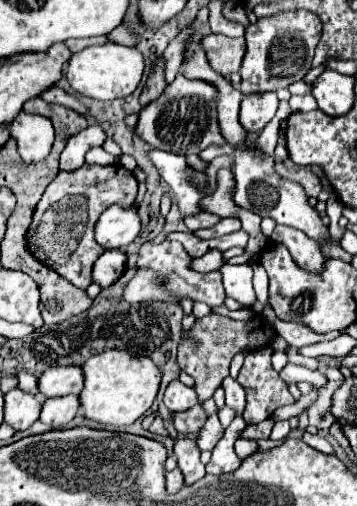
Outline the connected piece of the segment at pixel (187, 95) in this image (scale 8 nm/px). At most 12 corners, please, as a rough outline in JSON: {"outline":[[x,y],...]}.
{"outline":[[182,73],[142,107],[134,131],[156,149],[224,143],[218,89]]}

